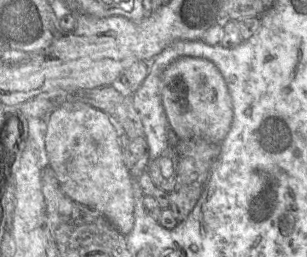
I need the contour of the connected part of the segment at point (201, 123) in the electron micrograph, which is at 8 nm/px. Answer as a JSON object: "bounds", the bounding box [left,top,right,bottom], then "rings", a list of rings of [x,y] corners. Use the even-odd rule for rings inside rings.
{"bounds":[161,57,235,143],"rings":[[[183,57],[161,74],[161,97],[172,129],[181,141],[222,143],[231,132],[235,108],[226,81],[216,65],[203,58]]]}

